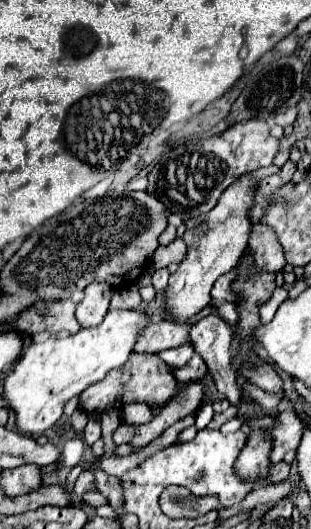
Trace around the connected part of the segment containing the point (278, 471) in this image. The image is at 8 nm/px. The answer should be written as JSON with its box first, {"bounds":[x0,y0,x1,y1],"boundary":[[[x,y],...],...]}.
{"bounds":[259,461,289,485],"boundary":[[[281,461],[281,463],[277,463],[277,465],[271,465],[271,467],[269,467],[267,479],[265,479],[265,481],[259,481],[259,485],[281,483],[281,481],[287,481],[287,479],[289,479],[289,465]]]}

